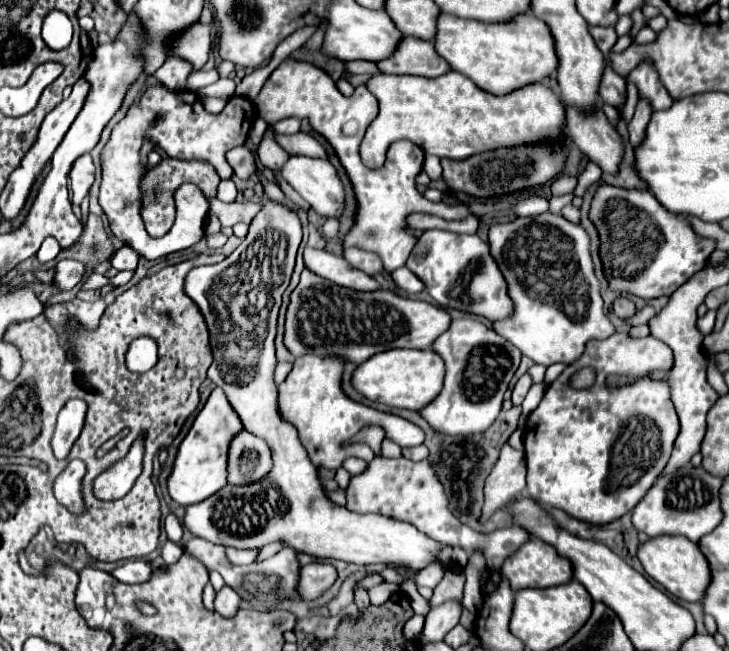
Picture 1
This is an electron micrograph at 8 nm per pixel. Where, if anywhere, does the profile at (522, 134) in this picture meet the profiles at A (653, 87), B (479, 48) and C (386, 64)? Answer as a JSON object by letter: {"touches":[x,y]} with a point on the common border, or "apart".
{"A":"apart","B":{"touches":[492,92]},"C":{"touches":[414,74]}}

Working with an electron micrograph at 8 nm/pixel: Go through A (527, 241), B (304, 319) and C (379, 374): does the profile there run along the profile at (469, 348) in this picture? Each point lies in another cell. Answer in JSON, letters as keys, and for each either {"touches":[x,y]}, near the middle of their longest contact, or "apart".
{"A":{"touches":[505,339]},"B":{"touches":[440,334]},"C":{"touches":[442,378]}}

